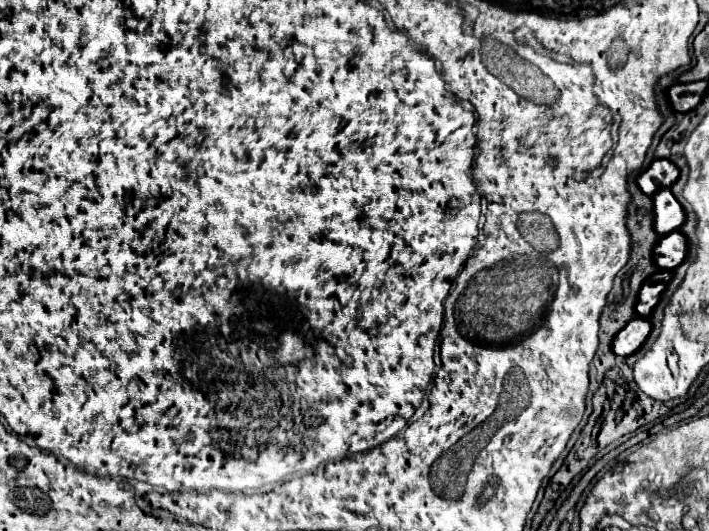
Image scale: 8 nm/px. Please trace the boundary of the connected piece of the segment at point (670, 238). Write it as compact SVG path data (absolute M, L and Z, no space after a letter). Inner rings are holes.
M674 231L664 235L654 247L654 261L660 269L676 269L688 253L688 239L684 233Z

